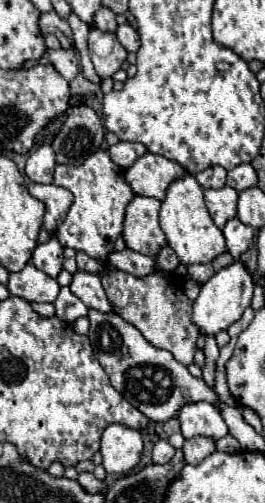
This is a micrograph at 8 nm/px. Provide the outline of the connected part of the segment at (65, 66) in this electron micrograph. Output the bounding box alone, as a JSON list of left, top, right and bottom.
[23,48,79,80]

